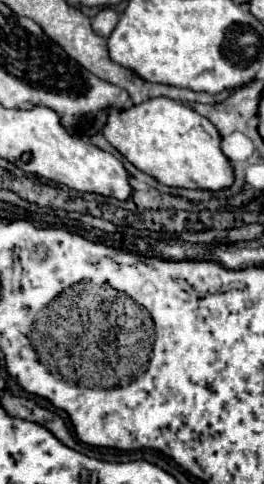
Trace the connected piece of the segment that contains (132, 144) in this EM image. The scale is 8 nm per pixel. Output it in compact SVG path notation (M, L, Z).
M153 98L123 112L109 110L103 136L131 164L165 186L217 192L235 180L233 166L221 150L221 134L207 118L177 100Z

